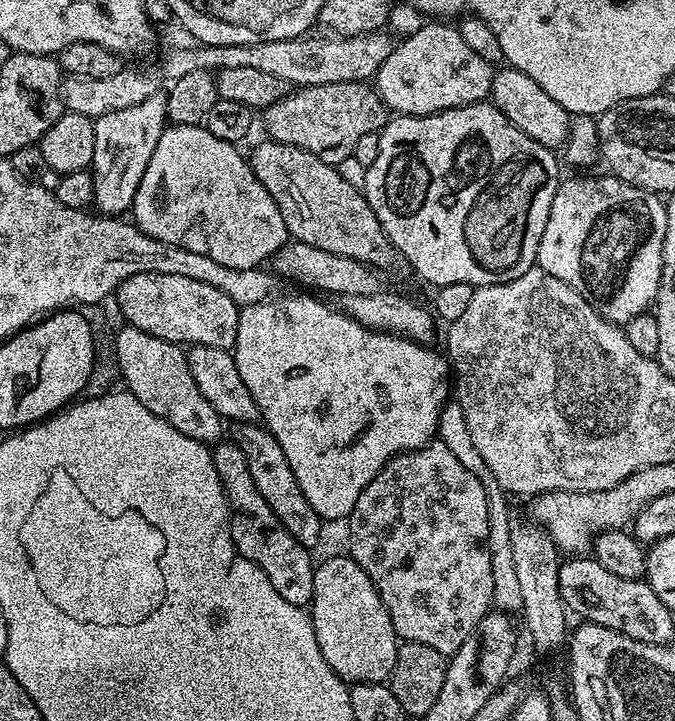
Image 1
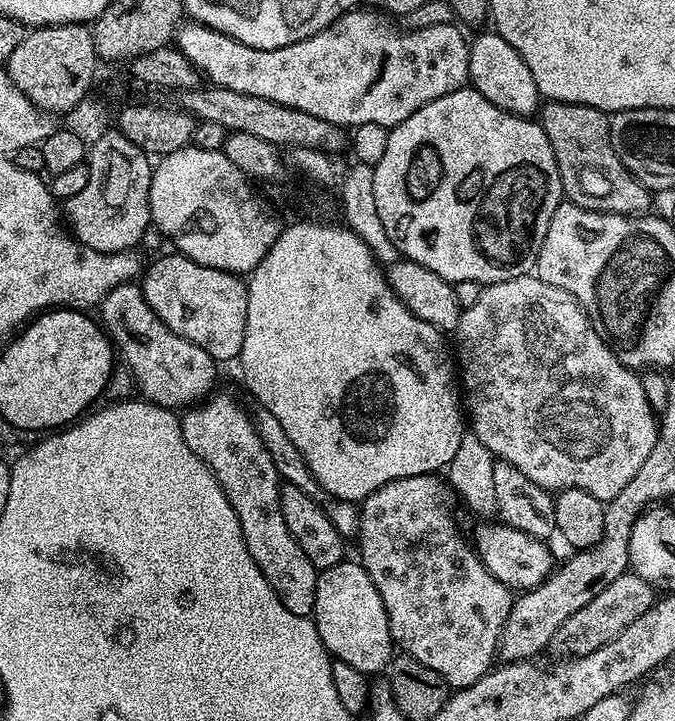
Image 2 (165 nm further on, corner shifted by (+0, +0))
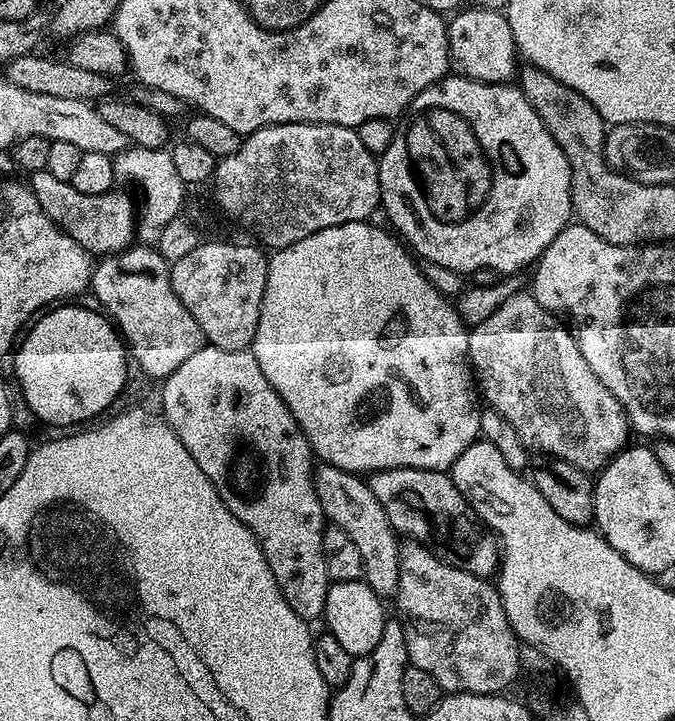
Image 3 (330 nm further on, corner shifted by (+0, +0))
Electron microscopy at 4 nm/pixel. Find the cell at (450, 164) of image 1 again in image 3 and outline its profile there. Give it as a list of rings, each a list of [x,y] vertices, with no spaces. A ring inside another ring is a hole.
[[[449,74],[415,96],[403,113],[403,120],[404,125],[401,123],[396,129],[394,142],[390,142],[390,150],[378,158],[380,203],[387,223],[399,233],[403,243],[420,260],[438,262],[438,266],[446,266],[461,274],[471,274],[483,268],[498,270],[502,274],[516,274],[519,268],[524,268],[527,264],[528,267],[535,265],[546,246],[550,246],[550,242],[554,242],[554,238],[558,238],[560,231],[573,219],[572,171],[566,162],[566,154],[562,154],[558,142],[554,142],[550,130],[546,130],[542,118],[534,114],[534,106],[526,102],[526,94],[522,94],[515,83],[487,84],[481,80],[471,80],[463,74]]]

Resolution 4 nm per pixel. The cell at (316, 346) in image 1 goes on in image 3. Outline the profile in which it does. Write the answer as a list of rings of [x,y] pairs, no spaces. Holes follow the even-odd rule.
[[[359,220],[318,230],[318,234],[310,234],[310,238],[294,242],[294,246],[277,248],[271,253],[266,274],[266,290],[262,294],[262,310],[258,314],[258,330],[254,334],[250,350],[258,366],[262,366],[266,382],[270,382],[278,398],[286,402],[302,434],[306,434],[313,453],[323,463],[333,464],[344,472],[357,474],[371,474],[391,468],[448,472],[462,454],[462,450],[469,448],[481,435],[481,409],[476,408],[478,385],[468,359],[468,334],[469,329],[460,319],[453,301],[447,296],[441,296],[438,290],[434,290],[434,286],[430,286],[430,282],[426,282],[417,257],[387,227]]]

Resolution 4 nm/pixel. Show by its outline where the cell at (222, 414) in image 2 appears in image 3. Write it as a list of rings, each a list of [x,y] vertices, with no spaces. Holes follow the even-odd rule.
[[[205,346],[186,358],[174,374],[165,376],[162,387],[160,404],[164,407],[164,423],[171,426],[182,446],[190,450],[190,458],[194,458],[202,474],[210,478],[230,514],[254,534],[270,566],[270,574],[274,574],[274,582],[278,582],[278,590],[282,590],[282,598],[290,602],[290,610],[309,622],[315,621],[315,616],[316,619],[323,617],[330,581],[322,554],[326,517],[316,493],[314,453],[286,402],[282,402],[274,386],[266,382],[266,374],[262,374],[262,366],[258,366],[252,351],[235,352]]]

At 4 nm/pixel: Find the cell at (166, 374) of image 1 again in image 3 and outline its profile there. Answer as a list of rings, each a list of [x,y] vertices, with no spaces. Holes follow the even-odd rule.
[[[129,246],[122,252],[113,252],[103,257],[92,269],[90,292],[96,295],[95,303],[107,313],[118,329],[135,367],[137,364],[140,367],[137,369],[143,375],[160,382],[165,376],[174,374],[174,370],[178,370],[178,366],[182,366],[186,358],[205,347],[206,341],[198,322],[194,322],[194,314],[190,314],[190,310],[186,310],[186,306],[182,306],[182,302],[178,302],[178,296],[174,294],[174,286],[170,282],[169,261],[155,247],[136,247]]]

